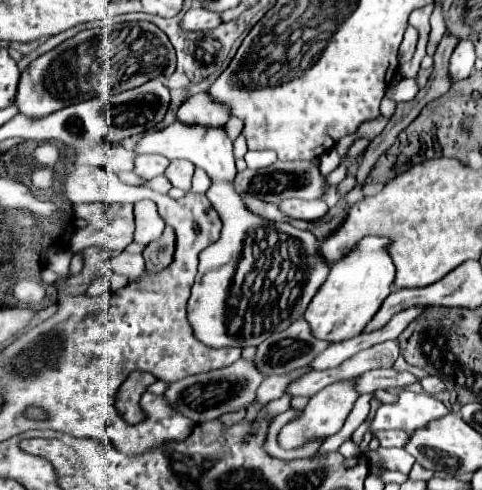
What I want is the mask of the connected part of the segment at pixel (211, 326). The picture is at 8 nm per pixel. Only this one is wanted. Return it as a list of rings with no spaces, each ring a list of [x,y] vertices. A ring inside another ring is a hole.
[[[175,121],[163,129],[145,131],[137,145],[135,155],[159,153],[167,159],[187,159],[199,165],[211,179],[207,197],[217,209],[223,229],[221,237],[199,255],[199,273],[191,289],[191,299],[187,303],[187,317],[193,327],[193,335],[213,349],[243,349],[259,345],[271,333],[281,331],[295,319],[303,317],[309,301],[327,279],[329,265],[317,255],[317,237],[313,233],[301,231],[285,221],[273,223],[261,219],[245,207],[243,197],[233,187],[237,167],[233,159],[233,143],[225,135],[223,127],[215,129],[183,125]],[[247,245],[251,245],[253,253],[271,255],[271,261],[265,263],[265,273],[255,273],[257,279],[243,279],[243,283],[237,285],[237,265]]]

